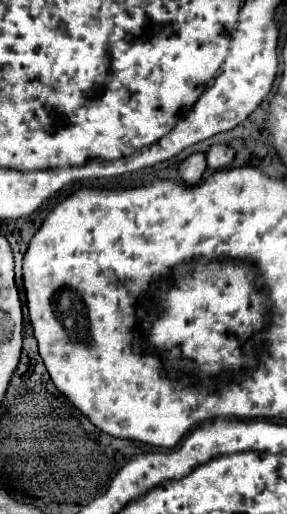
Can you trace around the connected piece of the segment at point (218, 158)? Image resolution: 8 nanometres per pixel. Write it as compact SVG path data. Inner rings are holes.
M216 144L210 146L210 150L206 152L206 164L210 170L222 170L226 168L234 158L234 150L226 144Z

